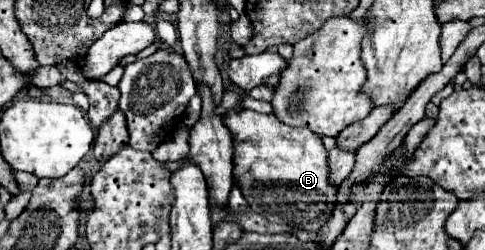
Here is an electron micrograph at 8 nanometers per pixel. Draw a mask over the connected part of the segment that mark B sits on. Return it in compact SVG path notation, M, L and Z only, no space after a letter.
M230 111L224 125L234 135L234 177L252 211L272 223L318 233L334 211L338 185L330 181L328 151L322 139L306 127L290 127L276 115Z

